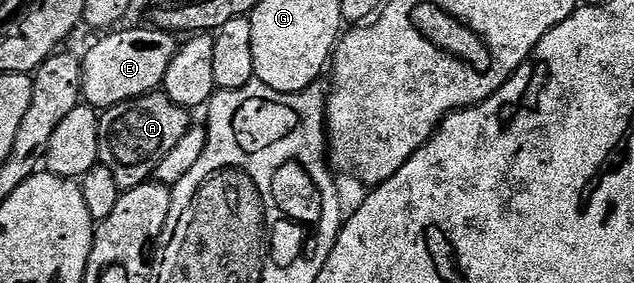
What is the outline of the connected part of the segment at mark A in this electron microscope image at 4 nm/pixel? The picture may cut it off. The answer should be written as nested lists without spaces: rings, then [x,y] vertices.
[[[164,92],[145,93],[104,110],[99,117],[99,161],[115,175],[121,190],[146,184],[156,174],[157,165],[183,139],[191,127],[190,110],[171,103]]]

